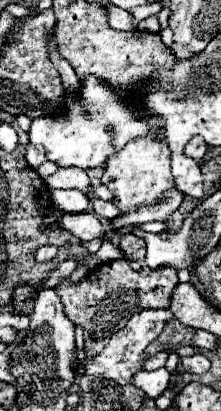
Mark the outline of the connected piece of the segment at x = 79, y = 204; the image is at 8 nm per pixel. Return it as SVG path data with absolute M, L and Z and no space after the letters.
M53 189L51 199L53 207L65 213L81 213L89 209L89 197L85 197L79 189Z

